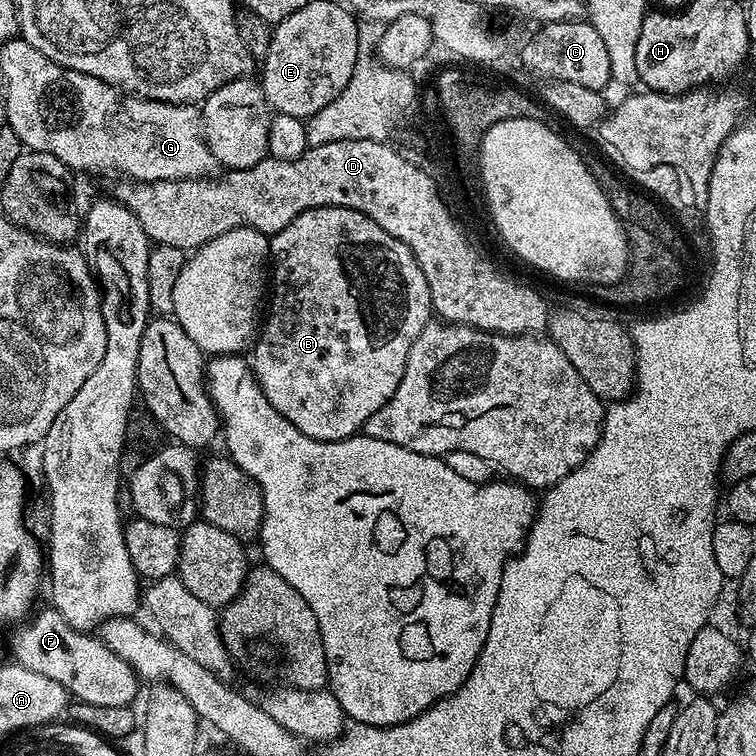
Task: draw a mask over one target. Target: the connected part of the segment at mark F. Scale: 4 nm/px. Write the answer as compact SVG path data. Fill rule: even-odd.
M45 606L38 612L13 631L11 659L34 674L46 674L81 704L129 707L142 685L131 666L100 638L74 630L56 608Z

